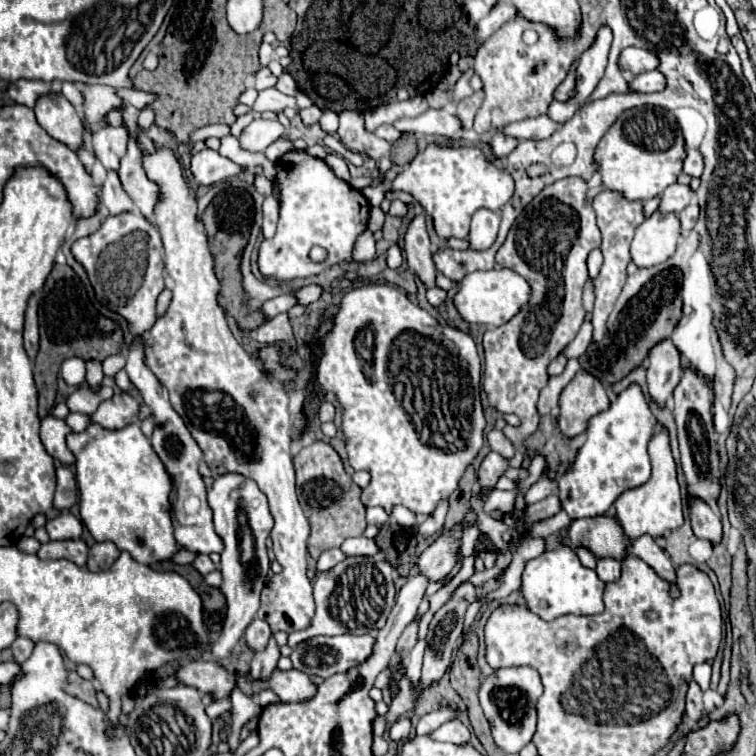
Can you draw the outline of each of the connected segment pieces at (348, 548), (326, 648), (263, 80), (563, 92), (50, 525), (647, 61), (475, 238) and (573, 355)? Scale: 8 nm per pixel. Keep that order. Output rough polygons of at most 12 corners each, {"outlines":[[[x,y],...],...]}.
{"outlines":[[[363,535],[345,539],[339,549],[345,555],[375,555],[375,539]],[[371,635],[313,637],[293,647],[293,669],[323,679],[363,663]],[[267,67],[255,75],[255,89],[275,87],[277,77]],[[575,61],[565,80],[555,89],[555,99],[565,99],[575,94]],[[71,513],[47,521],[51,539],[79,539],[83,525]],[[629,47],[619,67],[633,75],[653,71],[659,59],[647,49]],[[479,209],[471,219],[469,249],[493,245],[499,215]],[[591,323],[581,325],[577,337],[563,349],[567,359],[579,359],[591,343]]]}

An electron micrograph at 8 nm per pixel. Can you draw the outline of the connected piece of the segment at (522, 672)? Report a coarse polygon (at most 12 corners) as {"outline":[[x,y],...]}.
{"outline":[[531,667],[499,669],[479,689],[495,745],[517,755],[543,693]]}

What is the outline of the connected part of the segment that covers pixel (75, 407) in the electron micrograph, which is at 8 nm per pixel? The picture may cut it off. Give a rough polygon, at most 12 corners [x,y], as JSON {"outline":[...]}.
{"outline":[[110,386],[77,389],[67,399],[71,413],[93,415],[114,395]]}

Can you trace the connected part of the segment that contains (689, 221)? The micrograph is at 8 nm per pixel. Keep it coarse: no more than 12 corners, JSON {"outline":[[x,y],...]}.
{"outline":[[693,201],[679,213],[681,229],[691,231],[699,205]]}

